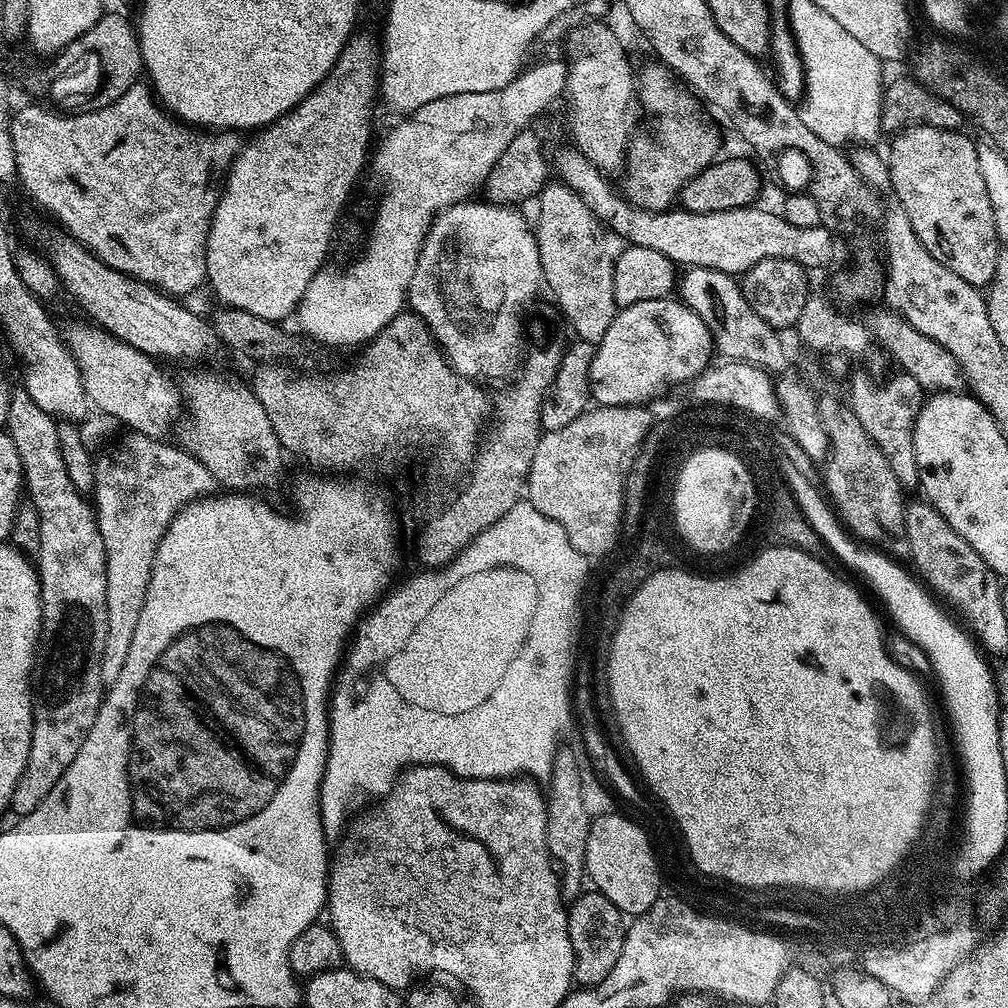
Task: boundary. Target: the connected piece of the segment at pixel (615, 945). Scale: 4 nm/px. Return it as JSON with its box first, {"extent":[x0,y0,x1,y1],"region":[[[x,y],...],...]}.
{"extent":[568,890,626,988],"region":[[[585,890],[571,901],[568,908],[568,929],[570,930],[570,946],[574,948],[573,981],[577,985],[593,988],[610,970],[614,970],[614,962],[618,962],[618,954],[622,954],[622,942],[626,931],[626,916],[610,902],[602,893]]]}

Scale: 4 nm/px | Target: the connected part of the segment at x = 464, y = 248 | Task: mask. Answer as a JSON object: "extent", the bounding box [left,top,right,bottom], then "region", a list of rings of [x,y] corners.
{"extent":[406,198,544,382],"region":[[[465,198],[437,214],[422,242],[418,266],[414,266],[414,278],[410,278],[406,304],[426,322],[454,371],[477,382],[508,382],[521,371],[526,356],[524,315],[535,302],[540,288],[542,292],[544,271],[533,225],[530,220],[528,224],[527,218],[520,213],[521,209],[511,204],[476,199]]]}

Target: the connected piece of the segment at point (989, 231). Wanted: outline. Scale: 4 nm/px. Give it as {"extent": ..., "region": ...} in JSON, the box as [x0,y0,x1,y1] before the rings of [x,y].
{"extent":[886,124,1002,289],"region":[[[914,124],[899,134],[893,135],[892,149],[886,152],[892,192],[894,198],[906,210],[914,234],[926,246],[926,250],[942,266],[954,270],[958,278],[970,282],[975,288],[983,289],[991,284],[996,269],[996,260],[1002,248],[995,232],[994,213],[987,198],[986,185],[982,180],[981,167],[978,164],[977,141],[963,136],[964,132],[935,128],[932,125]]]}

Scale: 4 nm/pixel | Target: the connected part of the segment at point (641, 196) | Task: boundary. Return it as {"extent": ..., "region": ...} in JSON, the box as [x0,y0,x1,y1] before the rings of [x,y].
{"extent":[622,63,720,212],"region":[[[653,63],[646,65],[644,73],[638,76],[638,104],[652,115],[653,132],[652,136],[637,135],[629,143],[626,157],[628,177],[624,180],[622,192],[636,207],[662,212],[677,203],[680,191],[689,180],[717,159],[720,136],[706,121],[700,120],[697,97],[678,83],[667,65]]]}

